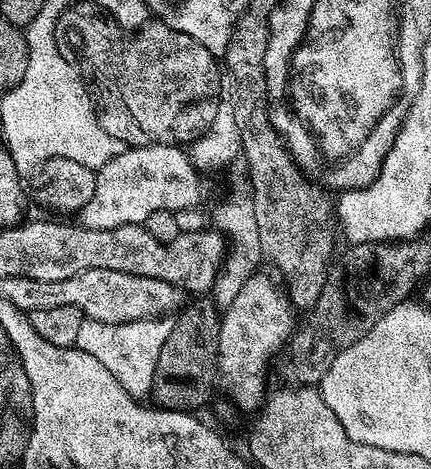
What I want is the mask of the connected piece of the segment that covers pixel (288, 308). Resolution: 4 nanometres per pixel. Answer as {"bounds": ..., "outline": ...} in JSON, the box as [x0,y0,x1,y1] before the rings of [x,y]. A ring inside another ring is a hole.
{"bounds":[218,272,296,413],"outline":[[[269,272],[266,273],[253,273],[237,293],[232,305],[221,310],[218,344],[220,389],[227,393],[225,396],[230,404],[246,413],[261,407],[266,397],[266,368],[269,365],[271,368],[276,354],[289,341],[296,328],[296,310],[285,288]]]}

